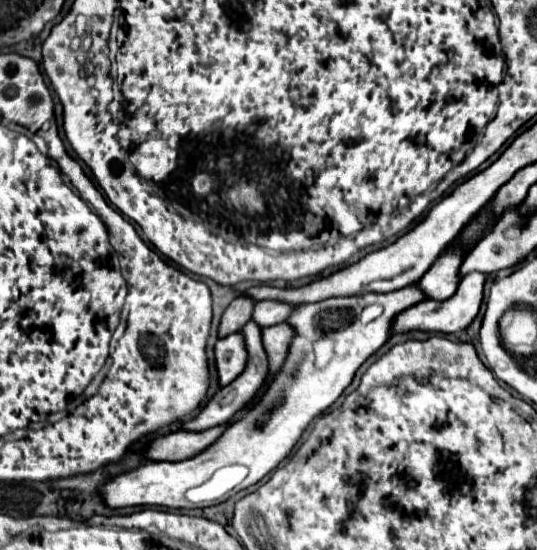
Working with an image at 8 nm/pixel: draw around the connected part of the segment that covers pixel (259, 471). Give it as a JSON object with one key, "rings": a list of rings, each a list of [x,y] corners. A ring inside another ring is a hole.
{"rings":[[[408,285],[390,293],[362,293],[350,297],[330,297],[318,303],[296,305],[286,319],[294,329],[290,341],[288,357],[274,379],[268,383],[266,391],[248,409],[248,413],[230,423],[226,431],[214,441],[206,451],[198,455],[176,461],[176,463],[144,463],[132,471],[120,473],[98,487],[102,501],[112,507],[166,507],[166,509],[194,509],[214,503],[190,503],[184,493],[196,485],[208,481],[220,467],[244,465],[248,475],[238,485],[242,489],[258,483],[264,475],[274,471],[282,459],[288,457],[302,431],[312,419],[316,419],[324,409],[328,409],[342,391],[352,383],[358,367],[376,353],[392,335],[392,321],[400,311],[424,301],[424,293],[416,285]],[[368,303],[380,303],[384,307],[382,315],[368,325],[362,325],[360,313]]]}

